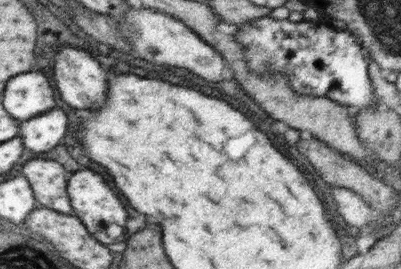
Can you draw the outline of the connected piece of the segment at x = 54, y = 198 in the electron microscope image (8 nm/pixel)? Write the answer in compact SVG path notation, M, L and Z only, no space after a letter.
M39 159L24 165L22 175L31 180L35 188L35 194L39 201L39 207L51 208L64 214L75 216L74 199L69 194L70 181L77 171L69 165L63 165L59 161Z

